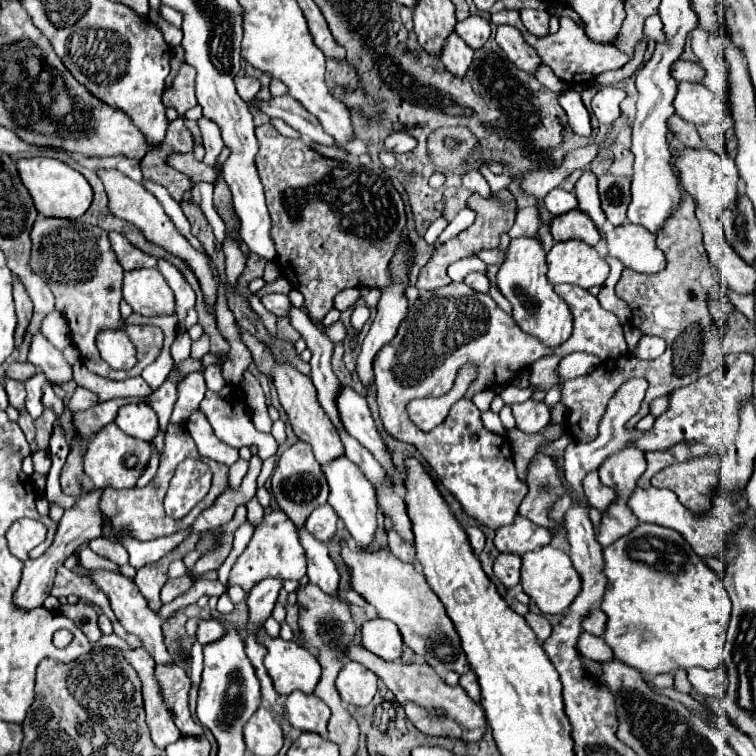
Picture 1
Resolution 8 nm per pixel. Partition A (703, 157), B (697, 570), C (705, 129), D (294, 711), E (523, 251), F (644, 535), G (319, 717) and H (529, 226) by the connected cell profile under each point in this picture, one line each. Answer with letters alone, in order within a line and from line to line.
A
B F
C
D G
E
H

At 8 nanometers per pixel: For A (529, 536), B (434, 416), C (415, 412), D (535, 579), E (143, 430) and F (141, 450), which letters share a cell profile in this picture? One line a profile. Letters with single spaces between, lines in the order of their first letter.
A
B C
D
E
F

